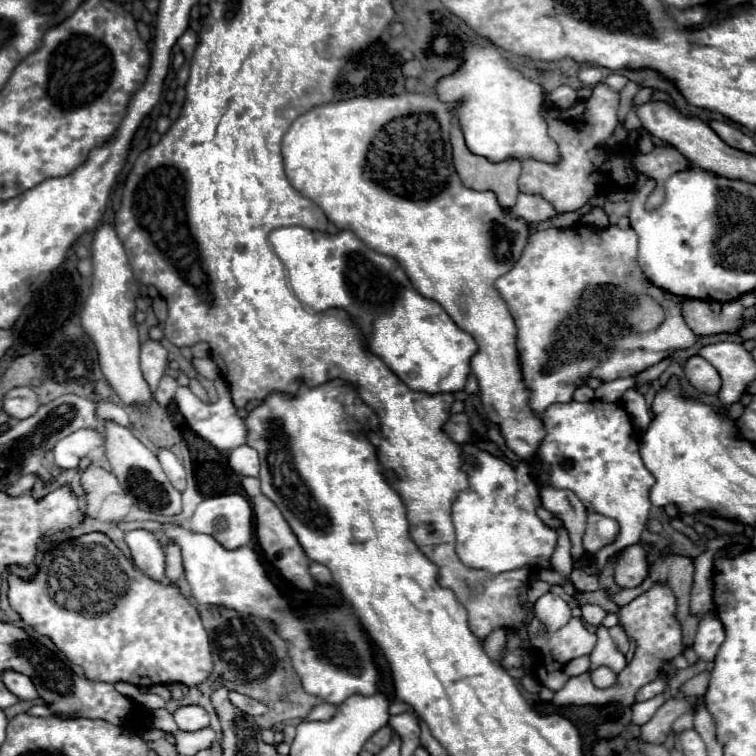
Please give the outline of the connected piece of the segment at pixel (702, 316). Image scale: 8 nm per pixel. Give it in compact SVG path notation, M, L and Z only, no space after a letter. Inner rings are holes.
M675 298L675 300L681 300L681 306L683 306L683 316L685 316L685 322L689 324L689 328L699 334L699 336L713 336L713 334L737 334L745 322L743 322L743 306L733 300L733 302L725 302L721 312L715 314L709 304L705 300L683 300L683 298Z

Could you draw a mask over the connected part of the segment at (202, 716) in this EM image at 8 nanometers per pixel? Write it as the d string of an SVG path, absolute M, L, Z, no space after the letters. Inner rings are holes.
M181 706L173 712L173 718L179 726L179 730L201 730L205 726L209 726L209 714L201 708L201 706Z

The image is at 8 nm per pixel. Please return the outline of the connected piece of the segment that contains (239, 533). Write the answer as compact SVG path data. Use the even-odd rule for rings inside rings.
M241 494L207 498L197 506L191 530L213 536L227 550L249 546L253 544L253 510Z

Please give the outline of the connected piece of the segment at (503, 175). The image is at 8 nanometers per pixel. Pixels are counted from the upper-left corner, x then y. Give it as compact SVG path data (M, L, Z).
M457 124L451 126L451 148L453 148L453 164L455 164L455 170L461 178L461 182L471 188L471 190L491 190L497 194L497 200L501 204L501 208L513 208L517 196L519 196L519 188L517 188L517 178L519 178L519 172L521 172L521 162L519 160L505 160L505 162L489 162L487 158L483 156L475 156L469 152L469 148L465 146L465 140L463 140L463 132Z

